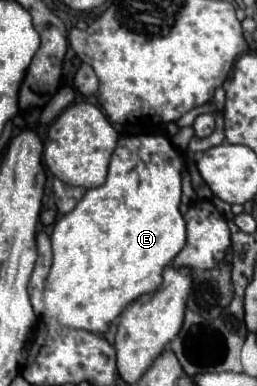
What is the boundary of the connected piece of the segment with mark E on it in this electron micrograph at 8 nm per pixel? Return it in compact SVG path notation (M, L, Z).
M120 135L118 139L118 147L112 153L110 159L110 169L108 169L108 179L102 187L96 189L88 189L86 195L80 199L80 203L66 215L62 215L54 227L52 227L52 251L54 251L54 263L44 287L44 303L46 303L46 315L56 317L64 327L72 327L72 329L86 329L92 333L104 333L108 329L108 325L124 311L124 307L128 303L132 303L136 297L154 291L160 283L162 283L162 271L172 265L172 259L184 249L186 243L186 221L180 213L180 197L182 197L182 169L184 169L184 157L182 153L170 143L168 137L164 135Z

